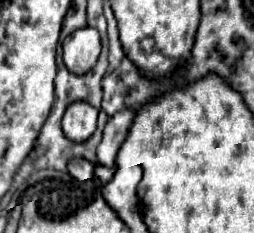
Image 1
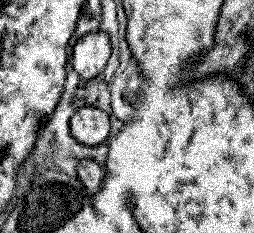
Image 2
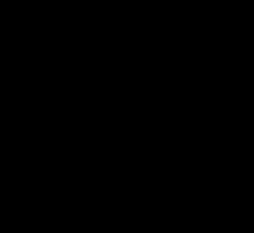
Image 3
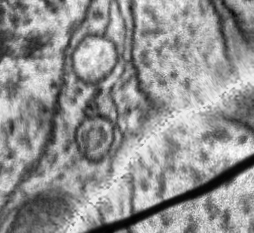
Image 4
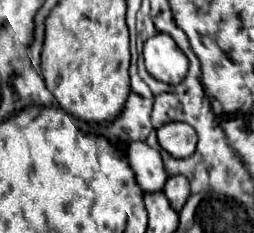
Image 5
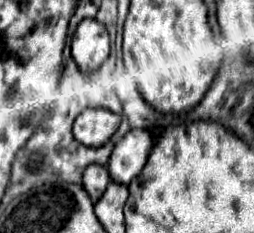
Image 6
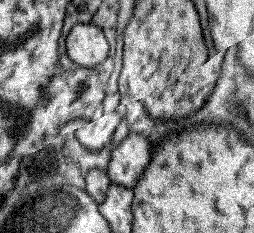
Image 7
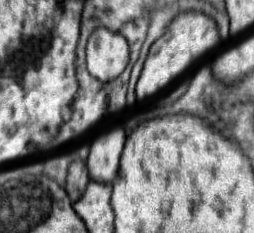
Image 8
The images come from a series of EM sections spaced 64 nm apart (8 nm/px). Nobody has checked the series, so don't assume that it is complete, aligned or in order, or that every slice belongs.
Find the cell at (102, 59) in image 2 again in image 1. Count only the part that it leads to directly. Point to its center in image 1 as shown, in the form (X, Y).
(83, 50)

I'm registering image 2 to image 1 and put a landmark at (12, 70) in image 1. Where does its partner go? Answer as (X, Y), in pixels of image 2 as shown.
(20, 73)

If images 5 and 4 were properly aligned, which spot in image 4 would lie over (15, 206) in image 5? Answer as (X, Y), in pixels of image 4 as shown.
(218, 210)

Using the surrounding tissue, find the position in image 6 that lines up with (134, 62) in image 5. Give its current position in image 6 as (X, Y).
(116, 50)

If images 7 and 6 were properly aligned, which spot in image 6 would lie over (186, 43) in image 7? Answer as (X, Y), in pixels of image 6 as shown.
(188, 41)

